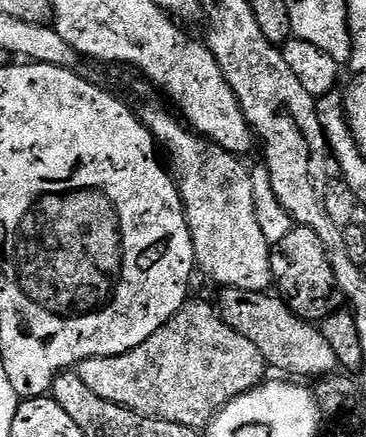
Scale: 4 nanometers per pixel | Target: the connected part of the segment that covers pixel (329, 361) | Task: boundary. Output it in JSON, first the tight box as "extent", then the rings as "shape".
{"extent":[215,288,338,379],"shape":[[[222,288],[218,293],[221,294],[215,300],[215,308],[224,318],[225,325],[239,331],[243,339],[251,339],[251,343],[259,347],[259,355],[263,355],[270,370],[278,369],[281,372],[278,374],[288,375],[293,379],[322,379],[338,372],[335,351],[331,351],[327,339],[323,339],[320,328],[314,322],[305,321],[292,313],[280,296],[269,291],[260,293],[227,288]]]}

